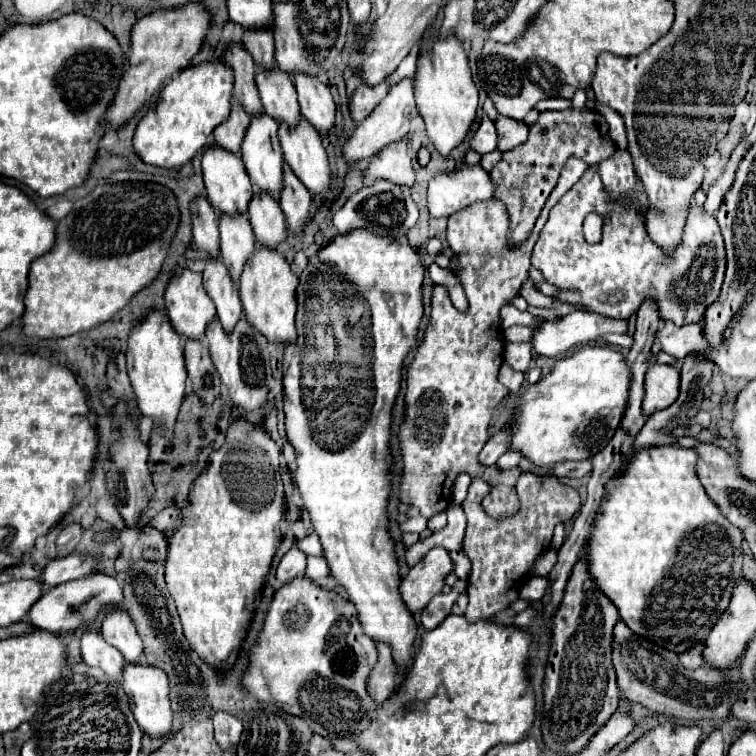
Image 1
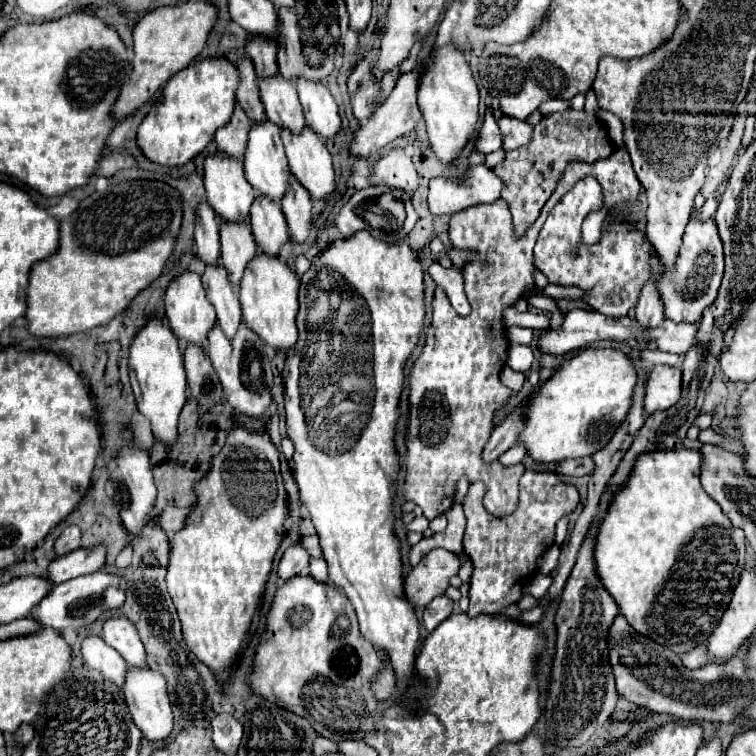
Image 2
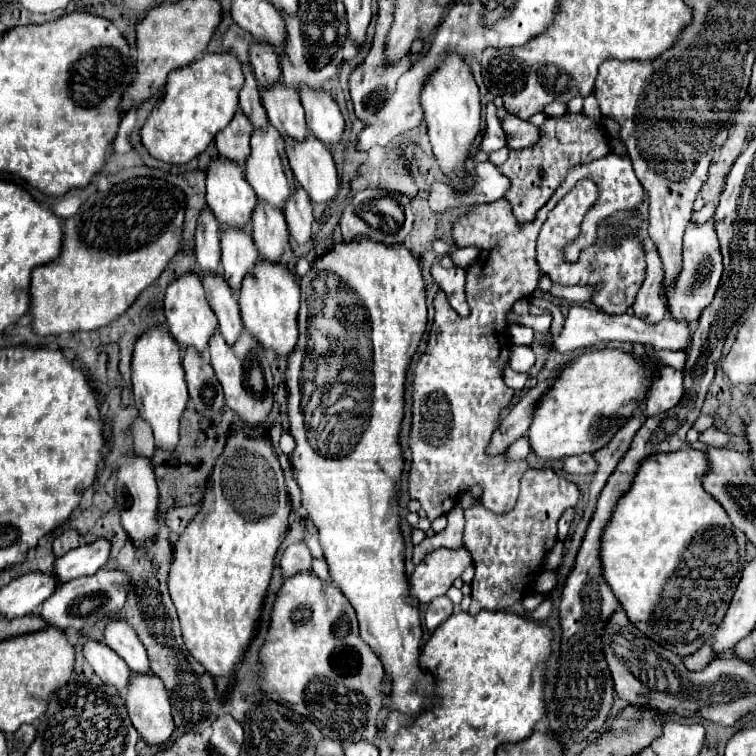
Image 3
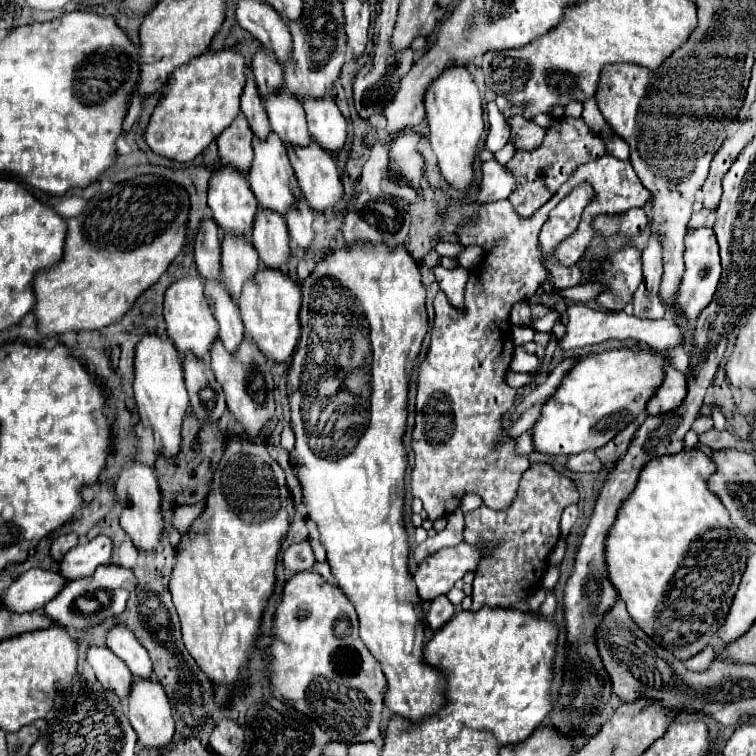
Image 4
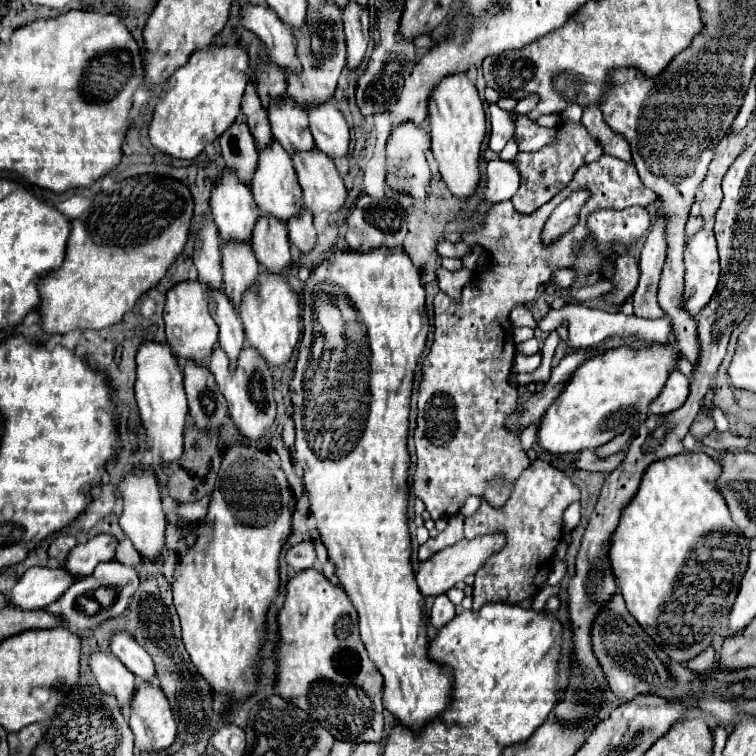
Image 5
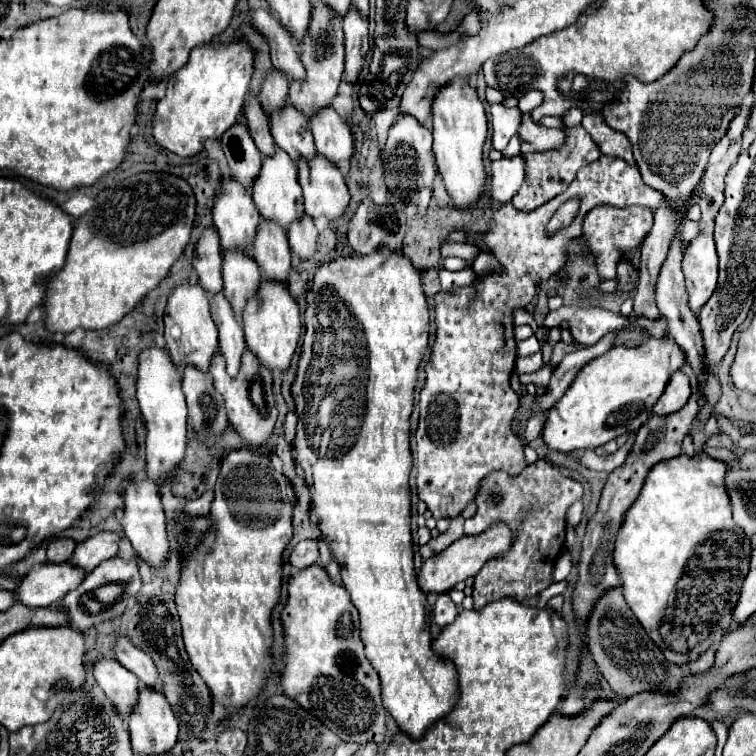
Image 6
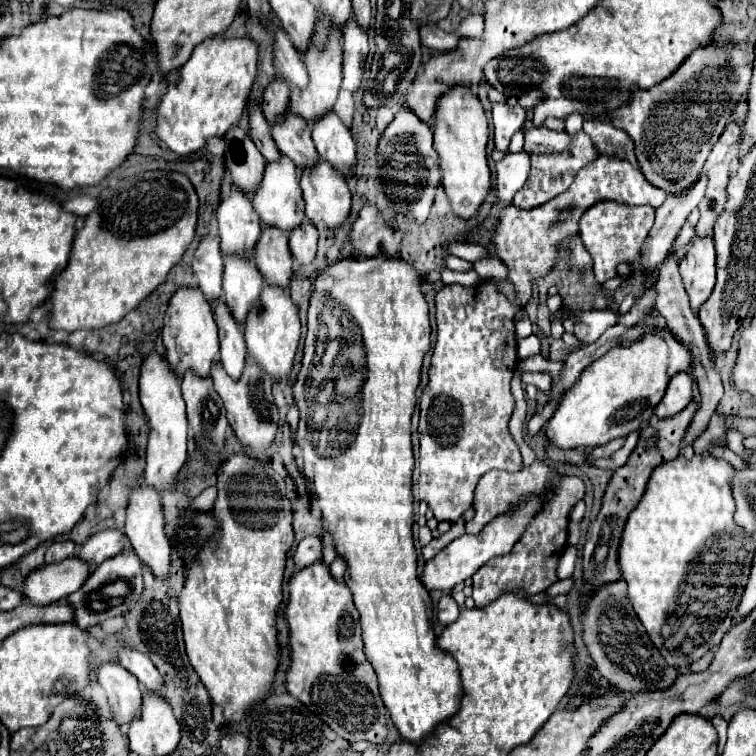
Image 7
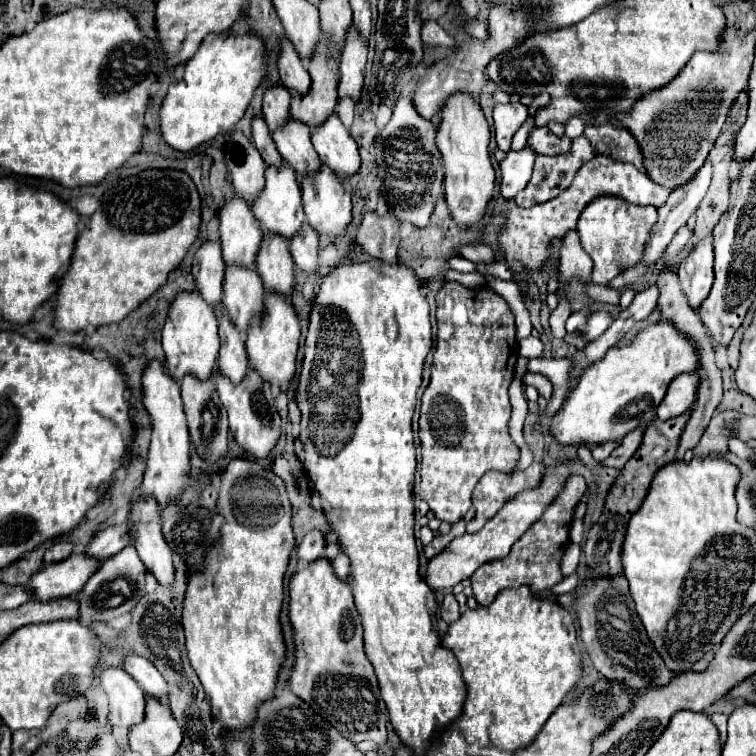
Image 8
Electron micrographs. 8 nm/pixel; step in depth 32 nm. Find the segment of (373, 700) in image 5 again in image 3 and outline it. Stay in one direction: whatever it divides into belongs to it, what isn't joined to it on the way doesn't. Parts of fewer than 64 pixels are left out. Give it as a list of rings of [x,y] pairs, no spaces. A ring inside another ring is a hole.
[[[312,572],[294,574],[282,584],[274,604],[266,644],[260,650],[260,660],[264,664],[264,670],[260,670],[260,688],[268,690],[272,698],[286,702],[288,708],[318,724],[326,738],[338,742],[374,742],[378,738],[378,714],[384,700],[380,690],[386,682],[384,668],[368,644],[360,640],[356,612],[334,584],[320,580]]]

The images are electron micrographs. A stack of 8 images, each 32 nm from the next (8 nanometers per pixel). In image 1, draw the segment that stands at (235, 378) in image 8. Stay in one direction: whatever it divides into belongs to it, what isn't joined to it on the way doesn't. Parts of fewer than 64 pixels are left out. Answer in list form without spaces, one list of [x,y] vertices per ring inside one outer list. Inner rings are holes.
[[[220,260],[216,264],[206,262],[204,288],[216,306],[222,328],[226,332],[232,332],[242,316],[242,304],[238,298],[238,288],[232,284],[232,280],[228,280],[228,270],[224,264],[220,264]]]

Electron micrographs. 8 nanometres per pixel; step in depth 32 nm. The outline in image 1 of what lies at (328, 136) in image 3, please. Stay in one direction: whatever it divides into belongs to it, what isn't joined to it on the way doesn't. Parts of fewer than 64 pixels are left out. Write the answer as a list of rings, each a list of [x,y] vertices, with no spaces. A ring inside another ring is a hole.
[[[294,76],[294,86],[298,90],[298,102],[304,118],[320,134],[328,134],[328,130],[334,130],[336,104],[328,86],[322,80],[312,80],[312,76]]]

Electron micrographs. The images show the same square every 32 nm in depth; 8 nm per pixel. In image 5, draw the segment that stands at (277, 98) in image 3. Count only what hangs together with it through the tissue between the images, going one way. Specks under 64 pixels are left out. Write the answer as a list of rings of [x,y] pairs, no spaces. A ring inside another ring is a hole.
[[[284,100],[280,108],[268,108],[268,118],[272,126],[272,136],[280,146],[294,156],[296,152],[314,150],[314,138],[308,128],[308,114],[300,112],[296,104]]]

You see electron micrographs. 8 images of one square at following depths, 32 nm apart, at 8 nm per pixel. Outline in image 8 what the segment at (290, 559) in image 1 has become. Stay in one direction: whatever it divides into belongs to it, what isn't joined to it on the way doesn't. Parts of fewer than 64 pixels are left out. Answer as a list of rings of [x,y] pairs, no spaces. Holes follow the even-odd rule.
[[[312,530],[304,536],[304,540],[298,546],[298,558],[302,560],[316,560],[324,556],[324,548],[326,548],[326,536],[322,530]]]

